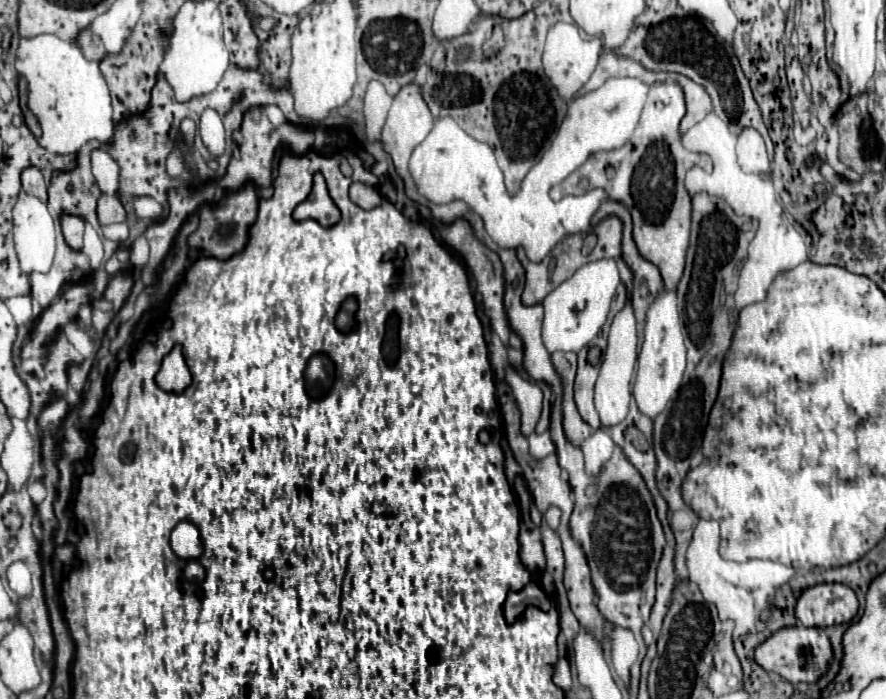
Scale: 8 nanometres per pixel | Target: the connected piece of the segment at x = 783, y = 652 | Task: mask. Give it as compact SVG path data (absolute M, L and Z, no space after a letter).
M798 625L782 627L782 629L774 631L754 651L754 659L762 669L766 669L768 673L776 673L790 683L816 681L820 675L826 673L830 657L832 657L832 649L830 649L828 635L818 627L798 627Z

